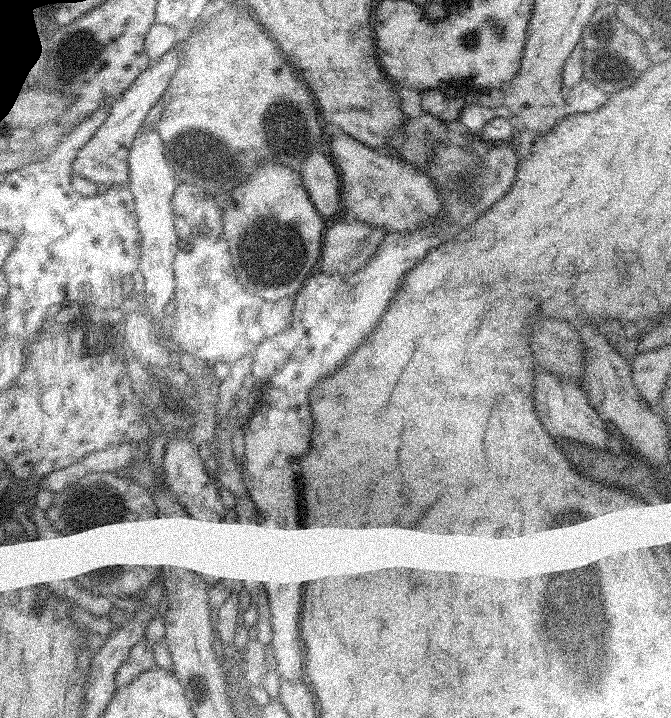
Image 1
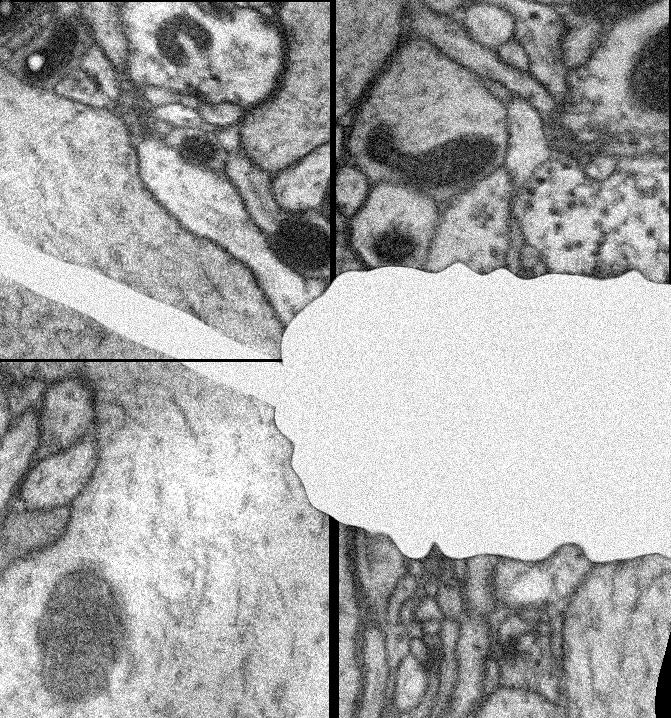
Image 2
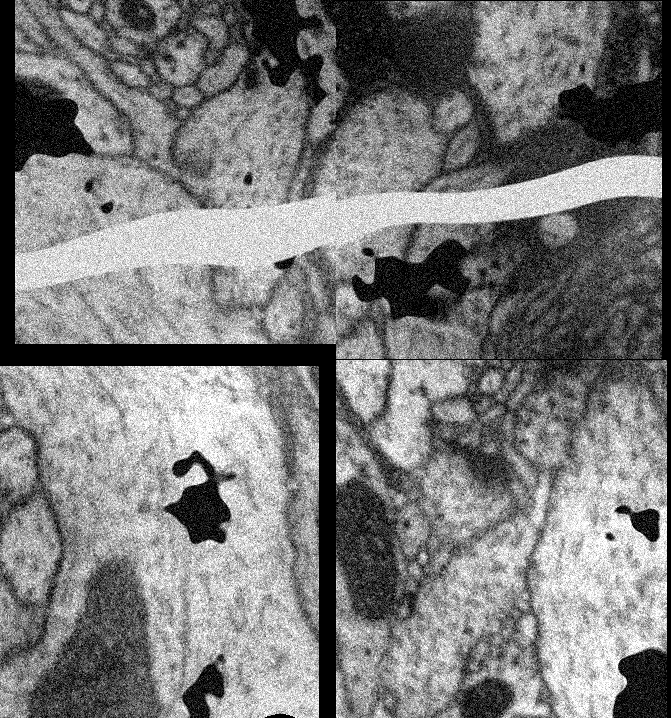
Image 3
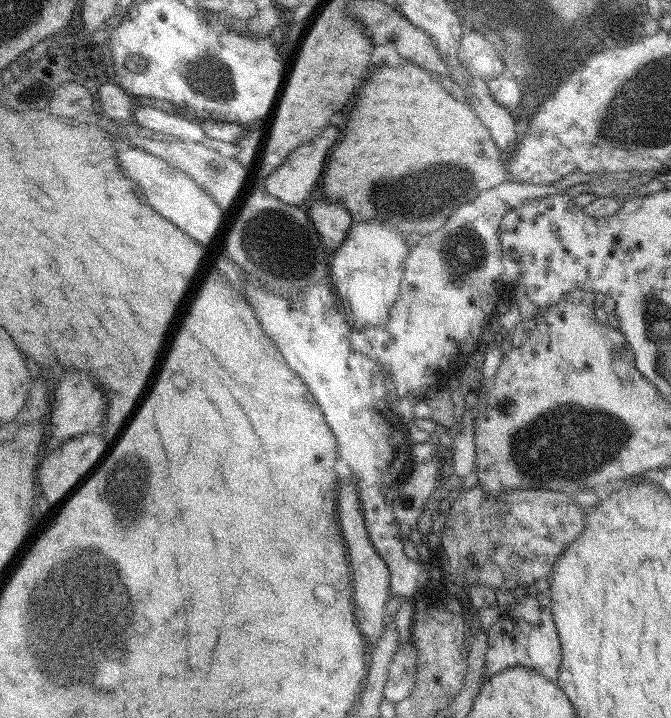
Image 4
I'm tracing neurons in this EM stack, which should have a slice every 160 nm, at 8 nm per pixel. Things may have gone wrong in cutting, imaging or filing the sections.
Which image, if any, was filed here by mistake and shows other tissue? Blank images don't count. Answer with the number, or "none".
none

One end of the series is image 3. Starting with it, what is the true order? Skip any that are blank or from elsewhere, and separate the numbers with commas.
3, 4, 2, 1

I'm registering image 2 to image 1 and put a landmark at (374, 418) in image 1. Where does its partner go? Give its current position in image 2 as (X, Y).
(281, 455)

